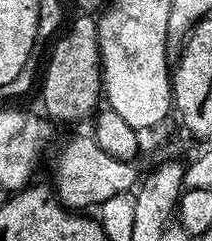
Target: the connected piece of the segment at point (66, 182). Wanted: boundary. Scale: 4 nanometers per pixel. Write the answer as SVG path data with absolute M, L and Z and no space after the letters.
M94 137L71 138L60 148L59 155L55 158L54 191L64 207L98 208L102 202L109 200L109 196L126 194L136 189L141 178L141 170L135 165L134 161L117 160L117 156L109 156L109 152L101 152Z

